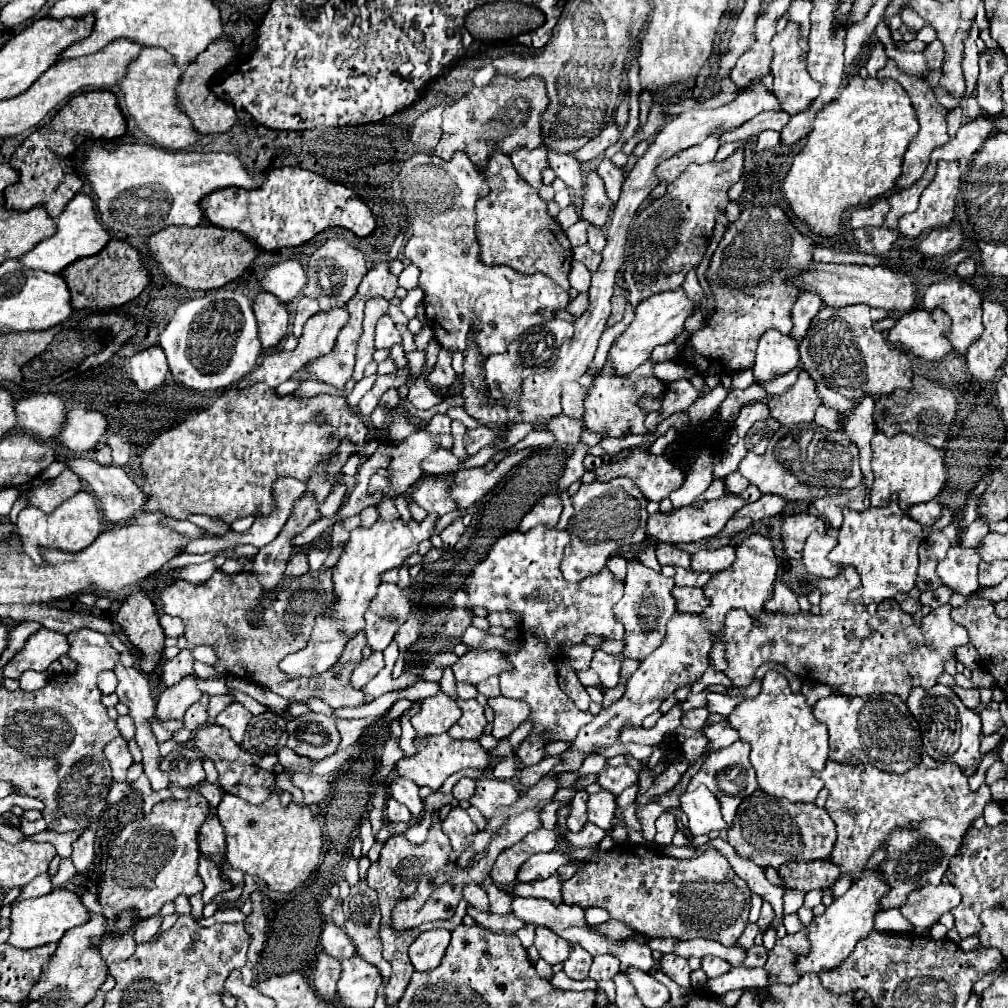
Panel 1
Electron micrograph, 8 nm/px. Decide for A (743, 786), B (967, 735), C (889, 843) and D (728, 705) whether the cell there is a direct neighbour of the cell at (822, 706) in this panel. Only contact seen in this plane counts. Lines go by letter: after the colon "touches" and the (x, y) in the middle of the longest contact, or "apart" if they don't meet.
A: apart
B: touches (913, 717)
C: touches (874, 765)
D: apart

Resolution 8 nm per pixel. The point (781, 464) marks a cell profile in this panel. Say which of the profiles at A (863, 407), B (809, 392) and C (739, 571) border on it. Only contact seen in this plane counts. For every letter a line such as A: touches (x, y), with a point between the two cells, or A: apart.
A: touches (857, 449)
B: touches (797, 423)
C: apart

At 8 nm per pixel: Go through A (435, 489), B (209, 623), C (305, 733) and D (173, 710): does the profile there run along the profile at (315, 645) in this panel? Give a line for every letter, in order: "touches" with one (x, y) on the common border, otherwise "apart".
A: touches (434, 514)
B: touches (309, 638)
C: apart
D: apart

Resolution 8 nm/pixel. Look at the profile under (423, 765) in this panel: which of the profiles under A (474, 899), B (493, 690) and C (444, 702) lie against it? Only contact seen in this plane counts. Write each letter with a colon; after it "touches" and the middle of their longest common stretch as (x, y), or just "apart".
A: apart
B: apart
C: touches (432, 735)

